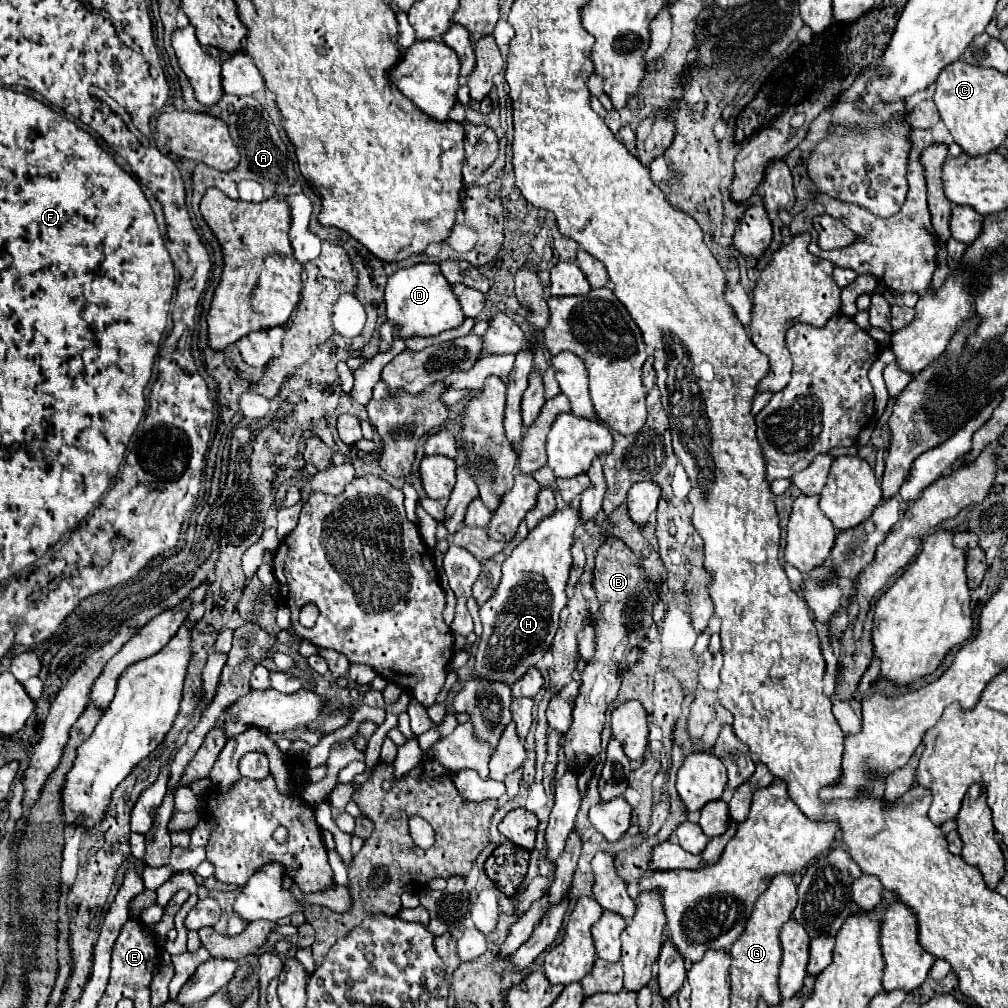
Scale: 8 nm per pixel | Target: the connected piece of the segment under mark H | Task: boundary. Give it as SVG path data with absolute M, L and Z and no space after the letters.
M572 505L556 509L552 517L542 519L502 563L502 579L496 593L480 605L484 633L476 645L474 673L488 681L506 685L522 679L550 649L558 631L560 611L566 607L566 585L572 567L570 547L574 531L580 523L580 513Z

